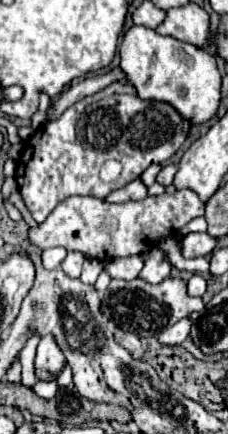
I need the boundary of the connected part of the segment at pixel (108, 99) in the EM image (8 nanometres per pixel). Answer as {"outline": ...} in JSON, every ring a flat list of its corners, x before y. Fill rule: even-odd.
{"outline":[[114,82,108,88,96,92,94,96,86,96,84,100,76,102,72,108,68,108,58,120,42,124,24,144,22,156,18,160,16,170,16,182,18,190,26,202,26,208,30,210,32,218,40,224,48,218,48,214,68,196,96,196,104,198,112,190,118,190,120,186,132,182,138,178,150,164,162,164,166,162,186,140,186,134,190,130,190,124,170,106,164,102,148,102,140,100,136,96,136,90,126,82],[106,160,118,160,122,164,122,172,116,180,104,182,100,178,100,168]]}

